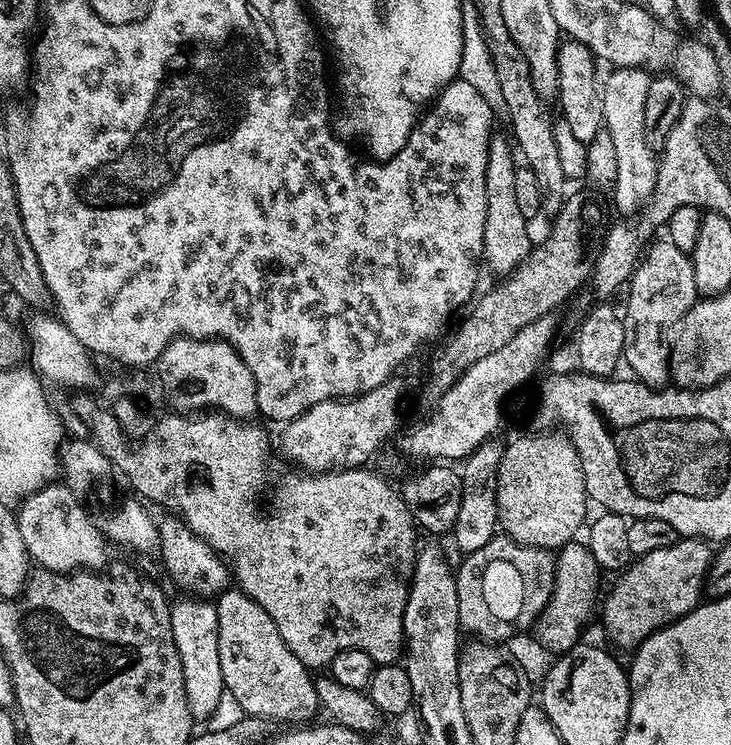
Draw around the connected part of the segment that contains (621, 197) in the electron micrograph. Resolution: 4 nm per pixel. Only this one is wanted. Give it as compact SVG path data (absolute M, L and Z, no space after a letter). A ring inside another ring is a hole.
M643 67L619 68L609 71L608 81L602 84L604 101L604 128L606 135L614 142L616 151L616 204L632 212L649 203L656 189L658 160L653 148L644 136L644 103L648 89L649 73Z

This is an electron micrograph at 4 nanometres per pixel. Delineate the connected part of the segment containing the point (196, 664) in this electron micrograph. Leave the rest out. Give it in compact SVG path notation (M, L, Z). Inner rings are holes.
M180 600L171 605L174 646L182 668L188 712L193 721L204 722L218 706L218 698L226 691L222 678L222 662L218 662L218 620L215 603L204 600Z

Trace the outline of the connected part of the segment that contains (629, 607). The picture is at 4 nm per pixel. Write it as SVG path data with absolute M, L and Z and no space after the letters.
M685 537L677 539L677 541L671 544L670 547L663 547L660 550L651 551L650 554L633 559L631 563L629 563L628 567L623 569L623 571L621 571L619 575L615 577L615 580L617 579L616 585L614 585L613 588L609 590L608 597L606 597L604 600L605 634L608 635L609 638L612 639L618 647L635 650L639 648L641 642L644 641L644 639L646 639L651 632L657 632L658 629L665 628L667 624L671 624L672 621L682 618L685 616L685 614L692 611L692 609L695 608L697 604L701 603L702 596L700 596L700 588L702 592L702 581L705 579L708 569L712 567L712 557L714 552L713 549L710 550L710 548L711 545L707 541L703 541L699 538Z

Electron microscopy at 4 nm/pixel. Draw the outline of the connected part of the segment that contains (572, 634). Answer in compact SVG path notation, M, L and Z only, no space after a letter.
M573 540L559 549L555 561L555 582L552 585L551 598L537 617L536 636L548 649L556 651L556 654L564 654L579 643L580 626L594 602L600 569L589 554L587 545L578 540Z

